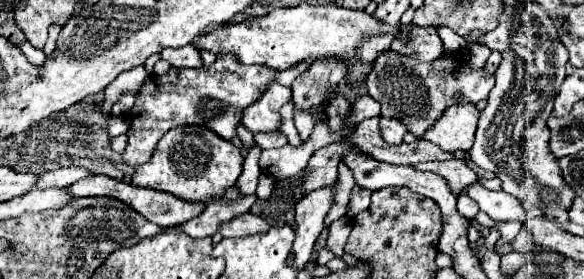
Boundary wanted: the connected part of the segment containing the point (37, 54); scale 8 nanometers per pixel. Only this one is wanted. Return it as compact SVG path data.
M23 41L23 43L19 43L17 45L19 49L21 49L21 53L29 59L29 63L33 63L33 65L43 65L45 63L45 53L43 51L39 51L39 49L33 49L27 41Z

